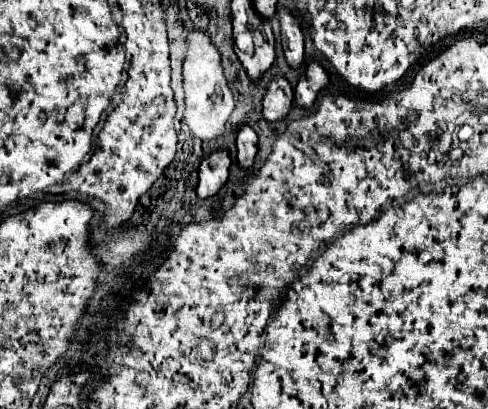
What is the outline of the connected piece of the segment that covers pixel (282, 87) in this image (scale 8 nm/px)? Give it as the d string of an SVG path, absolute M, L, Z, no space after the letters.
M275 76L267 84L267 92L263 96L263 116L267 122L277 122L291 110L293 88L283 76Z

